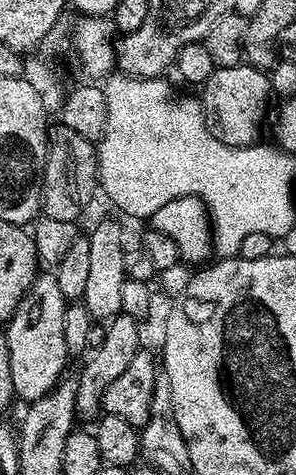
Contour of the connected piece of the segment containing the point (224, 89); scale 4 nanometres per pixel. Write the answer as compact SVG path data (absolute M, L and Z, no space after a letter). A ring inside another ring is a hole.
M249 63L232 68L216 68L209 79L201 85L203 100L201 107L209 121L215 137L234 148L249 148L256 143L263 115L267 112L267 99L272 99L271 82L268 73Z

